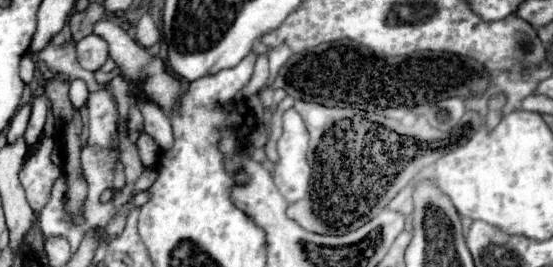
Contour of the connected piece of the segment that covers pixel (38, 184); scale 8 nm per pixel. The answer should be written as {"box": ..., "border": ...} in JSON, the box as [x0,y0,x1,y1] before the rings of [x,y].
{"box":[19,136,61,212],"border":[[[43,136],[39,140],[39,146],[31,152],[31,156],[27,156],[19,172],[27,200],[35,212],[41,212],[41,208],[49,202],[53,182],[61,176],[59,166],[55,166],[51,160],[43,160],[51,158],[53,146],[55,146],[53,136]]]}

